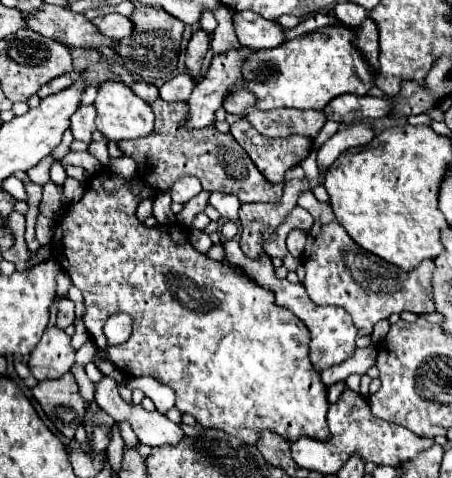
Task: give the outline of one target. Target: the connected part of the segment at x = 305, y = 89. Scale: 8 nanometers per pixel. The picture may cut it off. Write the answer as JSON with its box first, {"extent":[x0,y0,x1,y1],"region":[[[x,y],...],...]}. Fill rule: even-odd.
{"extent":[242,25,376,111],"region":[[[332,25],[290,39],[274,49],[252,51],[246,57],[242,77],[246,79],[246,91],[254,93],[254,97],[258,99],[256,109],[270,111],[278,107],[294,107],[302,111],[320,111],[338,95],[366,95],[376,81],[376,73],[366,65],[352,39],[352,29],[344,25]]]}

